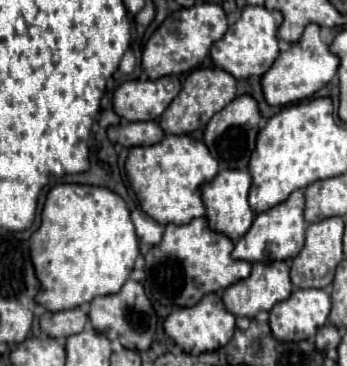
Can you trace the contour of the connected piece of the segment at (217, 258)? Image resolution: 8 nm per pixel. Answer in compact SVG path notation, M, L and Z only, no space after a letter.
M194 218L188 224L168 224L162 236L162 242L154 248L150 248L150 252L144 256L144 270L146 270L146 280L150 284L150 294L154 300L158 300L160 304L174 304L174 306L184 306L190 308L194 304L198 304L198 300L202 300L204 294L210 292L220 292L224 288L228 288L230 284L236 284L238 280L244 280L246 276L250 276L250 264L242 262L242 260L232 260L230 252L232 252L234 244L228 236L212 232L206 224L206 218Z

